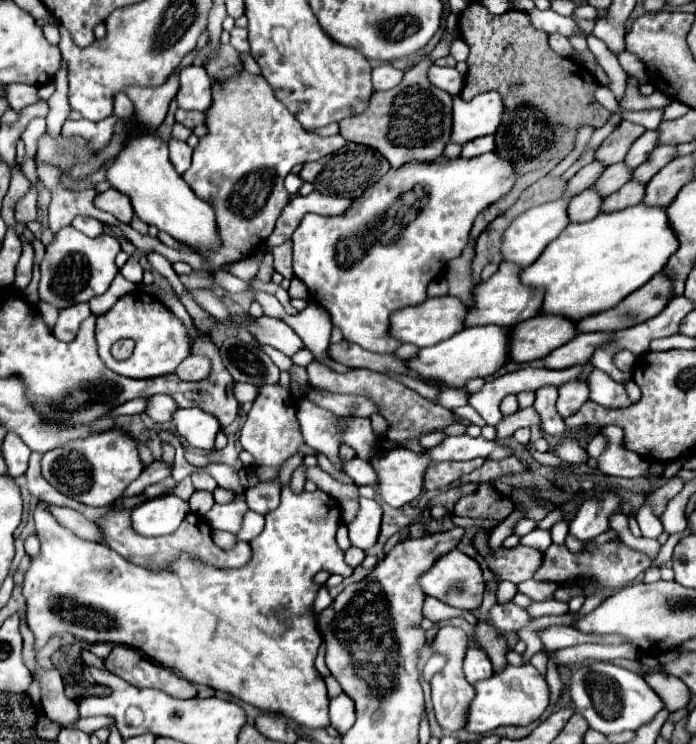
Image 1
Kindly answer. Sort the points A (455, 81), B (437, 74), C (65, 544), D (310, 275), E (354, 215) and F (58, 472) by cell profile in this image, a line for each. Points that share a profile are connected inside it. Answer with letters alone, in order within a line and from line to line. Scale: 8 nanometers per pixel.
A B
C
D E
F

